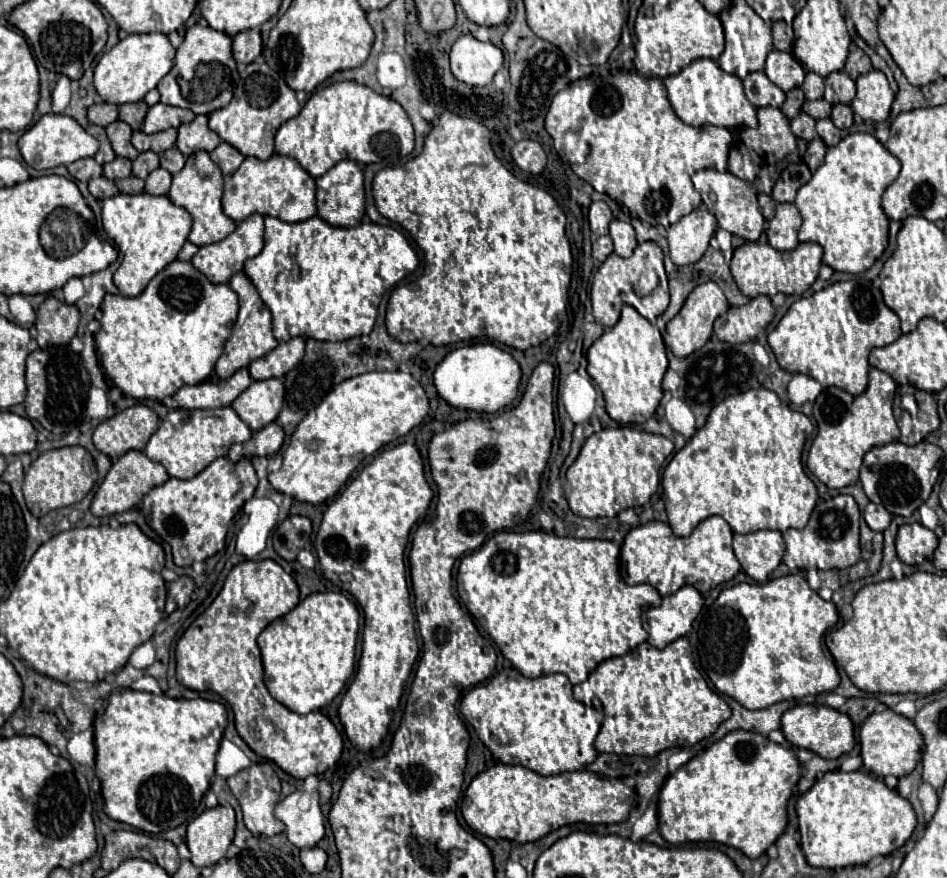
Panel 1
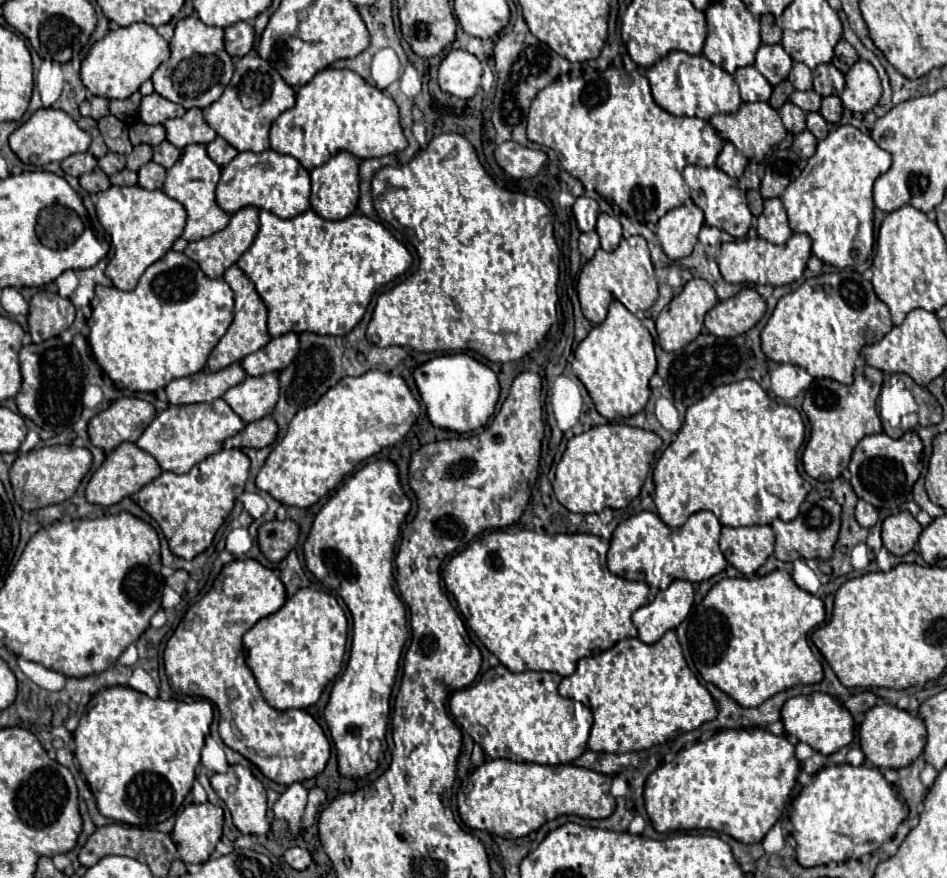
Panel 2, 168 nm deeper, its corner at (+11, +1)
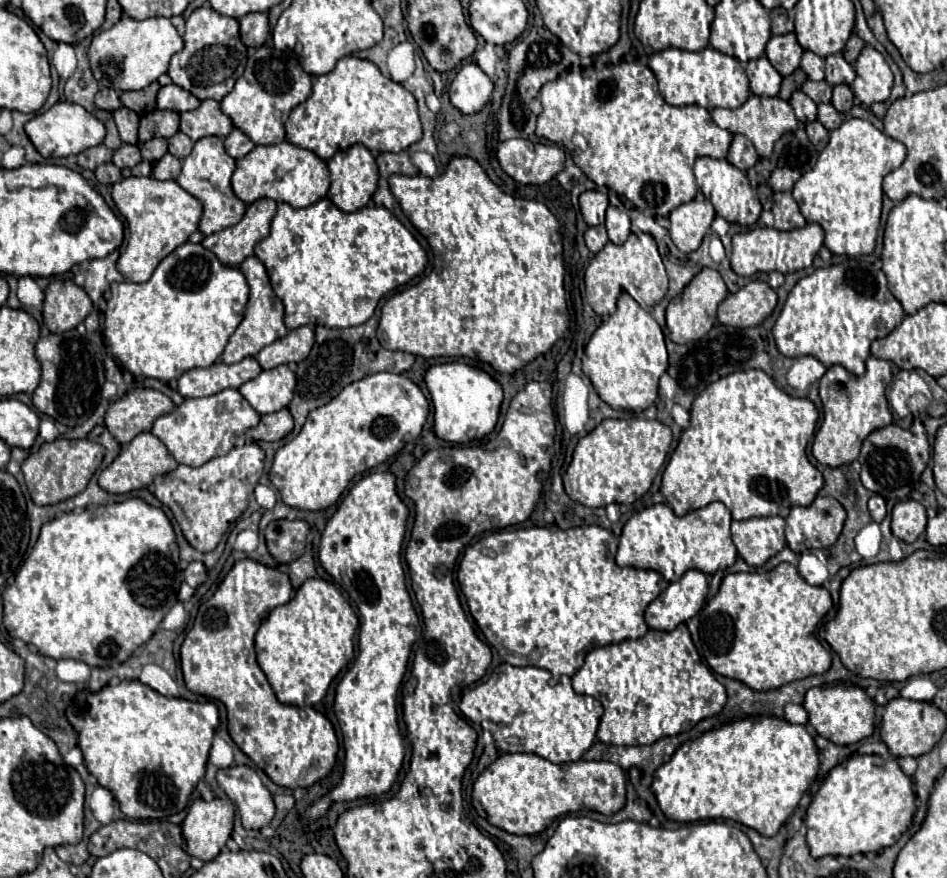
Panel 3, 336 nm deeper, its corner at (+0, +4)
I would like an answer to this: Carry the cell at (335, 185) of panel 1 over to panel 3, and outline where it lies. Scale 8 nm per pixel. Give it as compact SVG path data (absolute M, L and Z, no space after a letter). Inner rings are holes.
M352 145L346 151L338 151L330 161L330 189L328 189L328 199L342 211L352 213L368 205L372 199L376 185L378 185L378 165L372 153L364 145Z

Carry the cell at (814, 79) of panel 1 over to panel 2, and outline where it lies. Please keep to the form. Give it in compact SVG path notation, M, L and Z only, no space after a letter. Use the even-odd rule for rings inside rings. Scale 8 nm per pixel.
M793 64L791 74L789 74L789 82L801 92L811 90L813 88L811 86L811 70L807 66L803 66L803 64Z

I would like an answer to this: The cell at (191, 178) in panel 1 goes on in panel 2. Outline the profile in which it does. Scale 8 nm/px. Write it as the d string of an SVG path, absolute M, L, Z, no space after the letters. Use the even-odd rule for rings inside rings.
M191 144L185 146L181 152L181 158L167 170L167 178L163 184L163 192L181 202L187 210L187 226L183 230L183 236L187 242L207 238L219 230L223 230L229 224L229 214L223 212L215 202L215 186L219 182L219 166L207 156L207 150L203 144Z

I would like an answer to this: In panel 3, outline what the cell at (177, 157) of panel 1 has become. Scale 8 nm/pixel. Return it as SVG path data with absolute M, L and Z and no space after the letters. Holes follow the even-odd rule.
M178 131L174 137L168 139L168 151L170 151L174 157L178 157L178 159L188 157L190 151L192 151L192 147L194 147L192 139L190 139L188 135L184 135L182 131Z

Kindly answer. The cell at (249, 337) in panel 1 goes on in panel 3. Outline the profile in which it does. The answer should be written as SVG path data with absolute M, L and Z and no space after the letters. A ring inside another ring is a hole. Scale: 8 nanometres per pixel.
M250 255L242 265L240 265L240 271L246 275L248 279L248 285L250 285L250 299L248 299L248 305L246 305L246 315L244 315L244 321L238 325L238 329L234 331L234 335L230 337L224 353L222 353L222 361L224 363L238 363L242 361L244 357L254 357L262 347L274 343L276 339L284 337L288 333L286 325L284 325L284 305L282 301L274 295L272 287L270 287L270 277L268 277L268 271L264 267L264 263Z

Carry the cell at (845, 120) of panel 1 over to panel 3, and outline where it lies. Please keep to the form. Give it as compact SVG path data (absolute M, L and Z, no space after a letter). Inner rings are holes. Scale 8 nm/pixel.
M842 83L842 85L836 85L836 87L834 87L832 105L834 105L840 113L846 113L846 111L850 111L850 109L852 109L852 99L854 99L854 95L852 95L850 85Z

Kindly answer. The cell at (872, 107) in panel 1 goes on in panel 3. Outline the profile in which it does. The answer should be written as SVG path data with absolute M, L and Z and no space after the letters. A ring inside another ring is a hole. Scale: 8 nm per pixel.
M866 45L860 51L858 59L854 61L854 71L856 79L852 83L852 91L860 99L860 103L872 105L890 97L894 81L892 71L884 57L872 45Z

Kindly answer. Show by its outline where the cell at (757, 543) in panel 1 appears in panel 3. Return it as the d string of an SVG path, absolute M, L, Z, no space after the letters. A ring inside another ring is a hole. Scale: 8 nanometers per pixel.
M752 517L746 521L732 521L732 541L738 549L738 555L752 567L764 565L770 557L780 553L786 547L784 537L784 519L782 517Z

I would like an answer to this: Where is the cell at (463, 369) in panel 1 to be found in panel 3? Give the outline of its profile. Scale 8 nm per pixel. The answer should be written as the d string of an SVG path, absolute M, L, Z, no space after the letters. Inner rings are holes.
M442 363L428 369L426 387L434 403L434 435L448 443L466 443L466 431L474 429L478 439L492 433L498 423L502 387L488 373L466 363Z

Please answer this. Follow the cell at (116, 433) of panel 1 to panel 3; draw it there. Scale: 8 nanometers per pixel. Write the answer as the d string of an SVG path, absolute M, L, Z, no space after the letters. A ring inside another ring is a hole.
M132 389L106 411L106 427L120 445L130 443L138 433L150 431L152 423L174 409L168 395L156 389Z

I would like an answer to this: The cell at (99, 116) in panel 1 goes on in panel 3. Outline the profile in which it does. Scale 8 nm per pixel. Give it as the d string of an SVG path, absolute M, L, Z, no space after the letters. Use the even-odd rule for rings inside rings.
M102 87L98 93L96 93L96 107L98 109L108 109L108 111L116 111L122 107L122 101L118 97L118 91L114 89L108 89L108 87Z

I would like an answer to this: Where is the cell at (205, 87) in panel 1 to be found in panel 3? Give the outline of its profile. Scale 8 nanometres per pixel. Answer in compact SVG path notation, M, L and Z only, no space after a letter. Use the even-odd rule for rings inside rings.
M204 5L198 7L186 21L184 49L172 57L168 75L176 85L190 91L200 101L204 99L222 101L232 91L236 79L244 73L244 67L246 67L246 45L240 41L238 21L234 17L220 15L212 7ZM222 29L232 29L232 37L230 37L232 45L226 41L226 33Z

